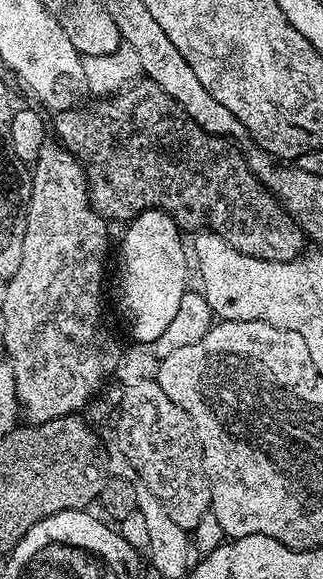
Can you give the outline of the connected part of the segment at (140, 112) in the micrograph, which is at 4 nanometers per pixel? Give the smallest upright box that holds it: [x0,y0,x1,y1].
[54,79,306,261]

